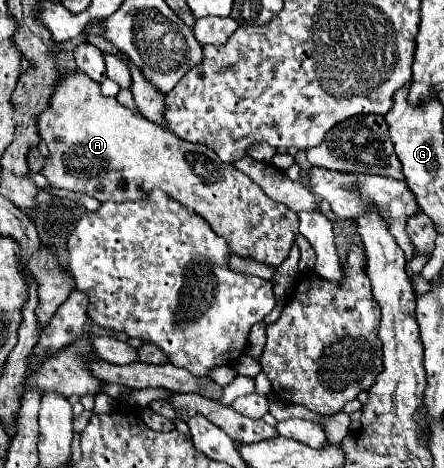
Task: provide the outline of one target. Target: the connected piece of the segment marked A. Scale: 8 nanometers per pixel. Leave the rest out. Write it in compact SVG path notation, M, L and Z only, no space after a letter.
M77 69L59 73L57 91L53 91L49 107L37 115L37 129L49 149L49 157L45 159L41 175L45 175L49 185L57 189L83 193L103 203L139 199L143 193L159 187L185 207L199 213L211 225L211 229L217 231L217 235L227 239L233 253L273 267L281 265L295 245L295 237L299 235L295 211L289 211L289 207L281 203L273 203L273 199L269 199L261 187L257 187L231 163L221 163L213 149L199 143L181 141L165 127L157 127L157 123L145 119L141 113L123 107L115 97L105 97L101 93L101 85L93 83L93 79L81 75Z

